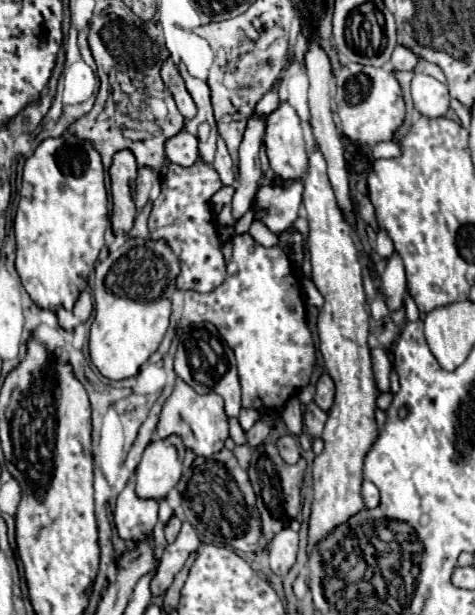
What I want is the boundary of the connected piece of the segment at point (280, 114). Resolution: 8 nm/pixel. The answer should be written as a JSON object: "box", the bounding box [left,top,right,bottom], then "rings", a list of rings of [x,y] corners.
{"box":[265,103,307,183],"rings":[[[279,103],[279,107],[269,115],[265,129],[265,147],[269,157],[269,167],[277,181],[295,183],[303,179],[307,169],[307,151],[301,121],[289,103]]]}

